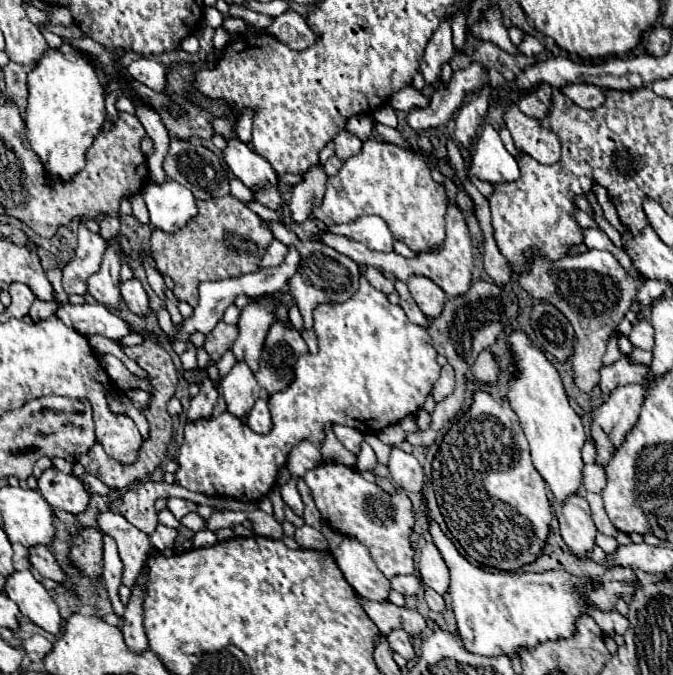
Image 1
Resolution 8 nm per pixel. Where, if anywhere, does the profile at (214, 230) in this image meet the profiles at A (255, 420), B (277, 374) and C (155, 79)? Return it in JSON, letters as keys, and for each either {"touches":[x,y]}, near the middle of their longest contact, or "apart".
{"A":"apart","B":"apart","C":"apart"}

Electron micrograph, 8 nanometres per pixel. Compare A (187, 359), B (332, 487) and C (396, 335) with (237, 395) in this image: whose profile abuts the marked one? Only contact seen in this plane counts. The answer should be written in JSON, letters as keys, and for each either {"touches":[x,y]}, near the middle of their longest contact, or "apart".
{"A":"apart","B":"apart","C":{"touches":[235,416]}}

